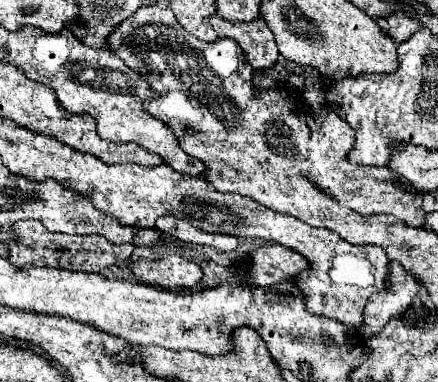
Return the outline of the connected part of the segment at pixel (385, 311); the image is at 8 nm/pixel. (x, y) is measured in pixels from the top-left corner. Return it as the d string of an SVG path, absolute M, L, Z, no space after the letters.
M390 262L390 272L388 272L388 290L382 294L372 294L368 300L368 306L364 308L364 326L360 326L360 336L362 338L372 338L378 334L386 322L404 312L412 298L418 294L420 284L396 262Z

